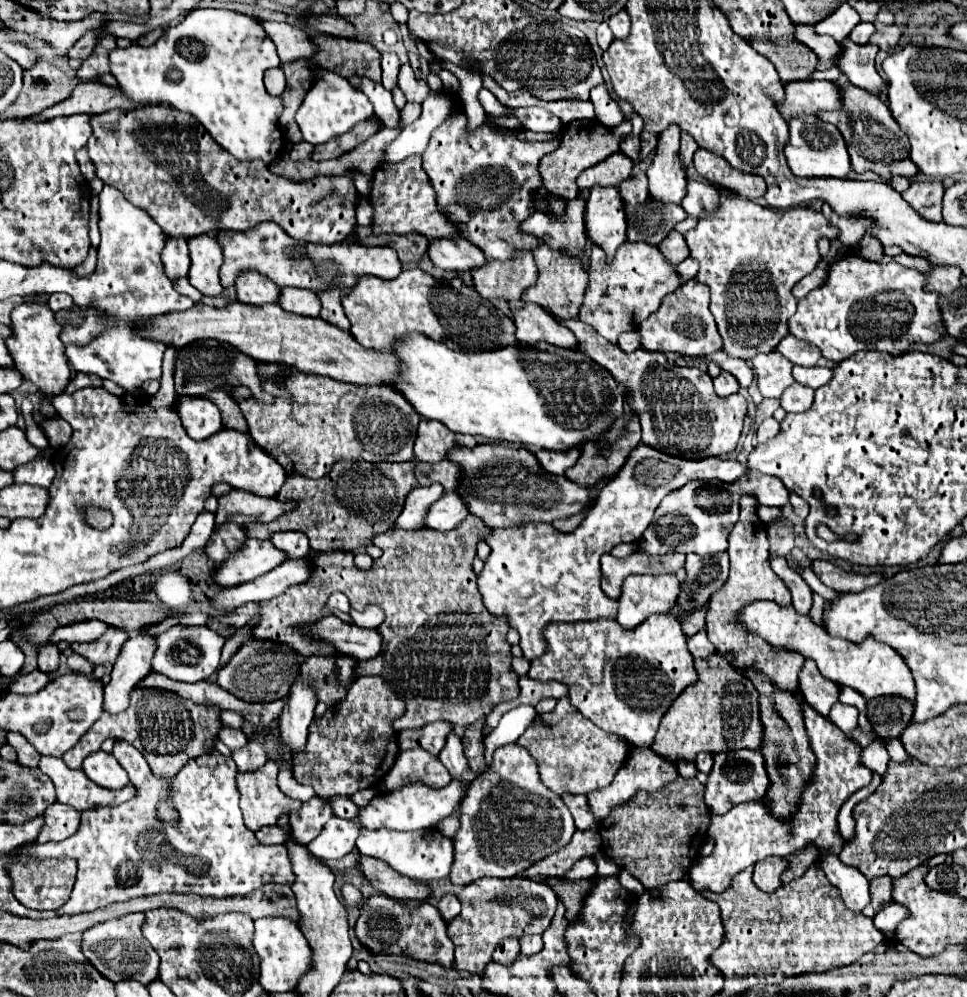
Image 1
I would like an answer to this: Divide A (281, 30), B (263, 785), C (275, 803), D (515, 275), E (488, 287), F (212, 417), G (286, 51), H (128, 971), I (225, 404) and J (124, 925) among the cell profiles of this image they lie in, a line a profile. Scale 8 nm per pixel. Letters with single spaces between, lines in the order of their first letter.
A G
B C
D E
F
H J
I

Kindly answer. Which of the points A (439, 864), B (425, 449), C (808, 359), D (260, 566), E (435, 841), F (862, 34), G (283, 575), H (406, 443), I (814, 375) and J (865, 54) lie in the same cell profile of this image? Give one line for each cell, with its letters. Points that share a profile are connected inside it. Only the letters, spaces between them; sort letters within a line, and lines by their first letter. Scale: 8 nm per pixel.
A E
B
C
D
F
G
H
I
J

